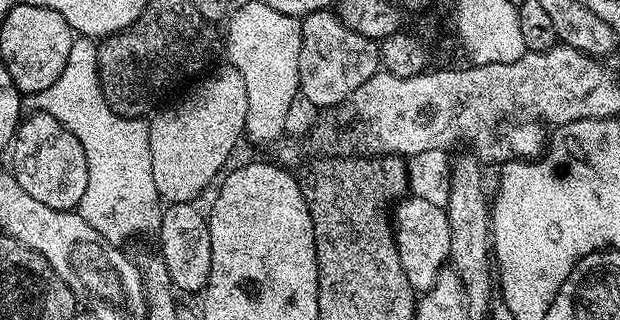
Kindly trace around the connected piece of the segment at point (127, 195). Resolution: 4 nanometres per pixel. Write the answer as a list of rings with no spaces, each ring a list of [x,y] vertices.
[[[73,38],[62,77],[58,77],[50,89],[27,96],[26,103],[32,106],[33,112],[45,111],[58,117],[58,121],[82,141],[88,162],[87,221],[106,241],[124,245],[135,235],[148,235],[151,231],[153,234],[159,228],[162,200],[154,185],[154,169],[150,169],[148,123],[143,118],[125,119],[110,109],[104,86],[100,84],[96,49],[97,44],[91,38]]]

